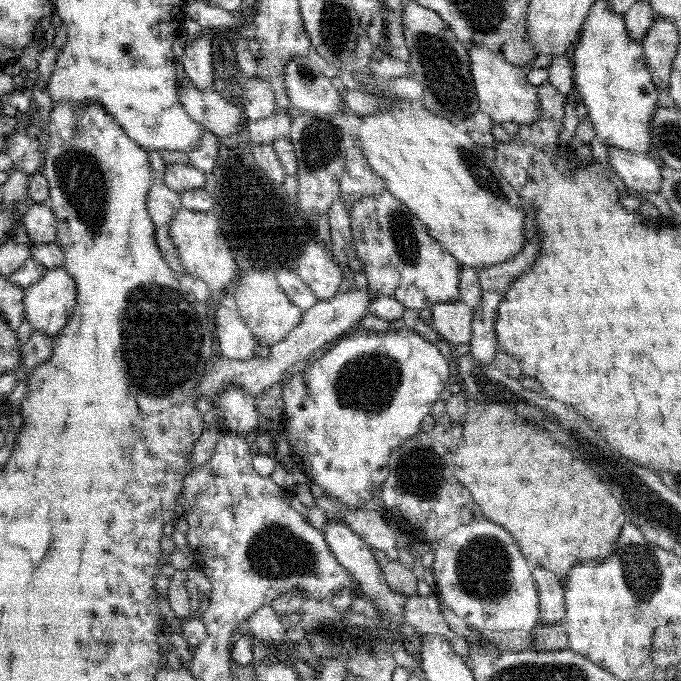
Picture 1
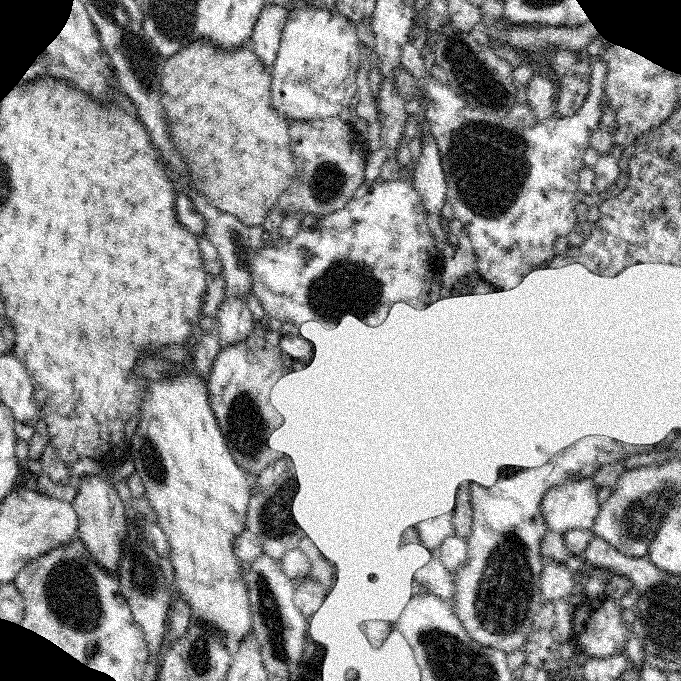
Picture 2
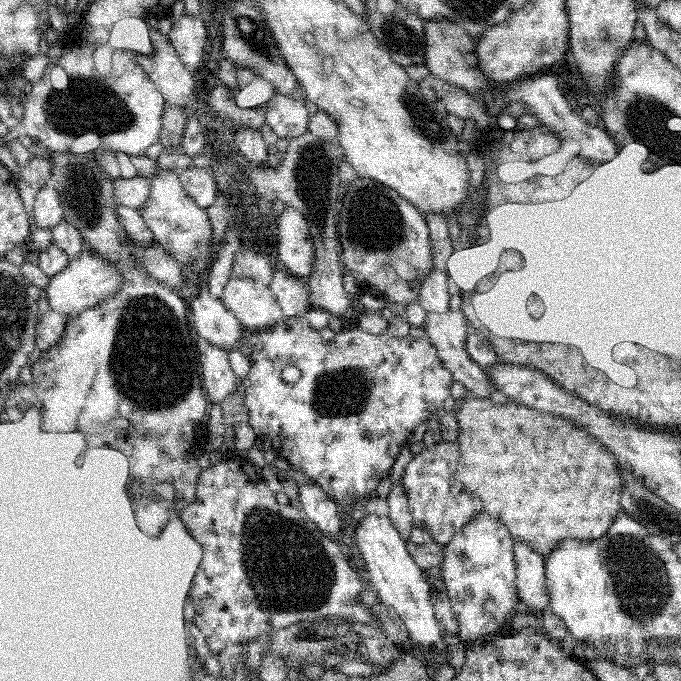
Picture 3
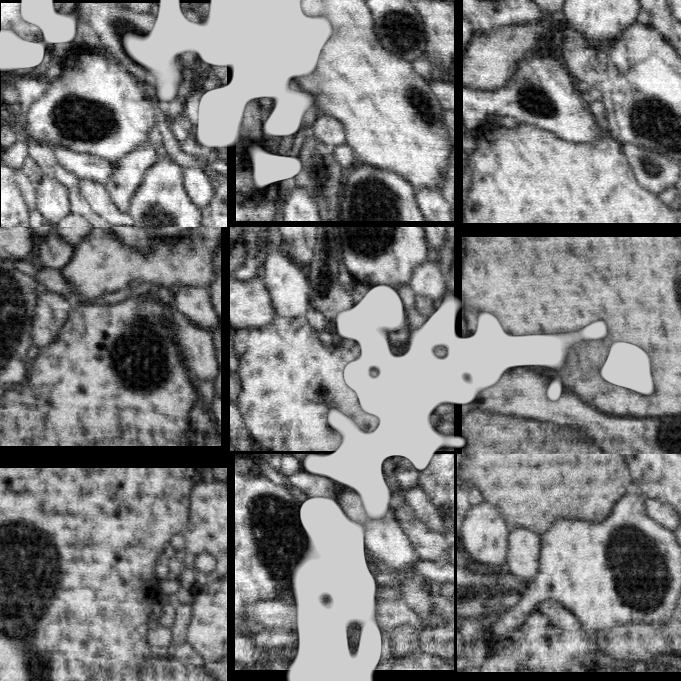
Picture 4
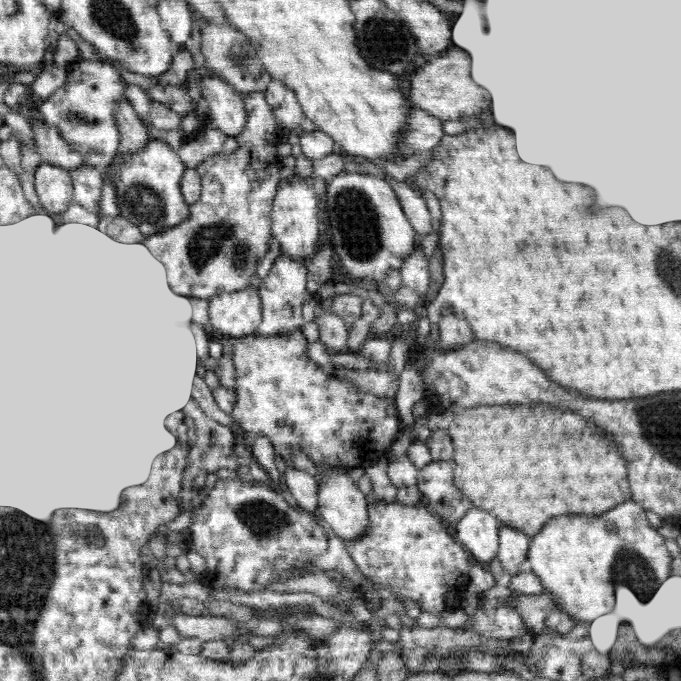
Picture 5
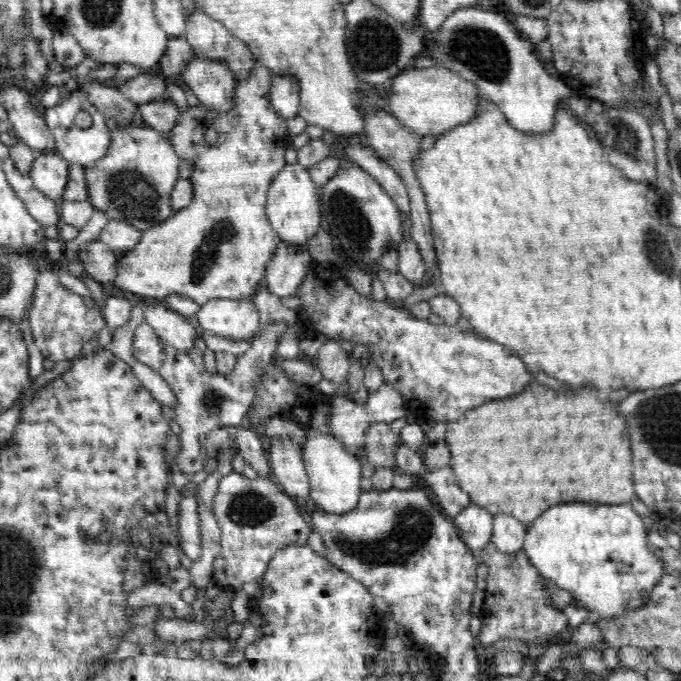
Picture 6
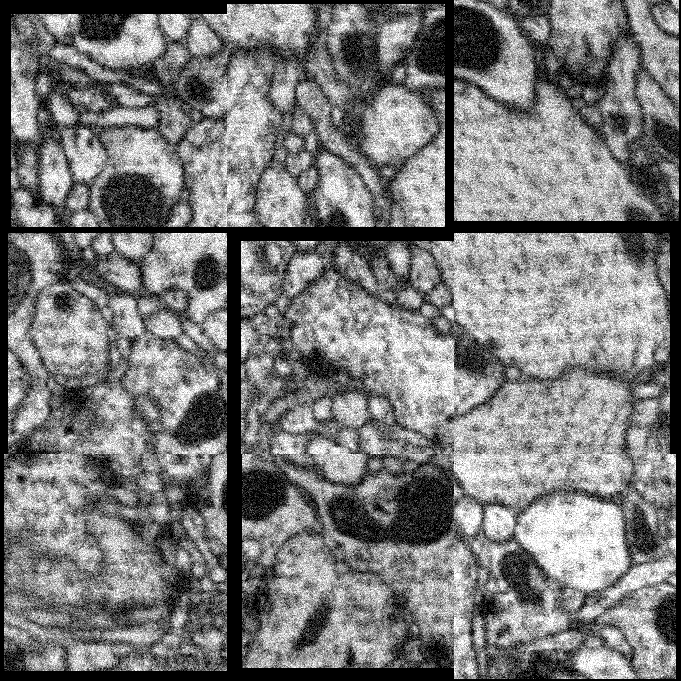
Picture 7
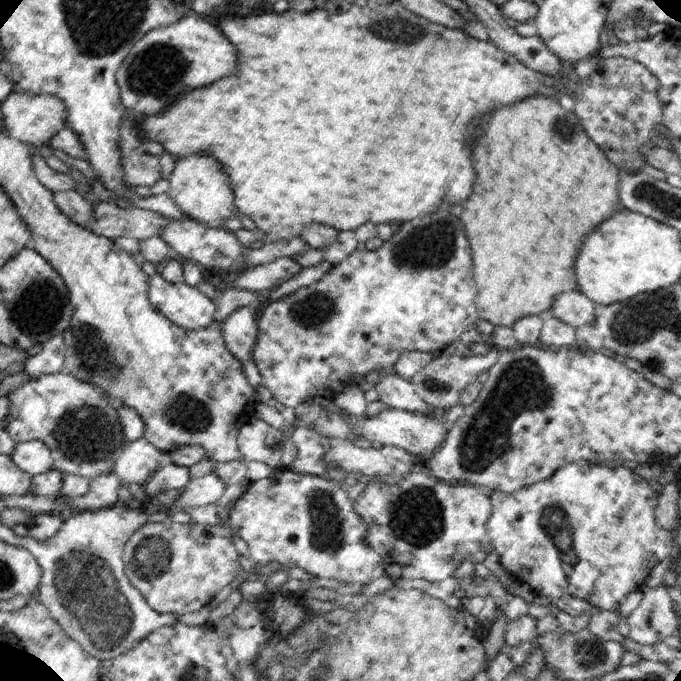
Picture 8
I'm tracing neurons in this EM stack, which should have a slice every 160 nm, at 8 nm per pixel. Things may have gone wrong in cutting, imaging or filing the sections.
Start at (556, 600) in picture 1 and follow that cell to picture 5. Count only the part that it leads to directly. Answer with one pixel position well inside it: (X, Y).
(514, 546)

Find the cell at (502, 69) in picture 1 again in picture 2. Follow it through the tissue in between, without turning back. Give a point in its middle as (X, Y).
(102, 517)

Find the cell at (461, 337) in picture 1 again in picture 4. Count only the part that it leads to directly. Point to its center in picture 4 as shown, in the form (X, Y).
(428, 280)

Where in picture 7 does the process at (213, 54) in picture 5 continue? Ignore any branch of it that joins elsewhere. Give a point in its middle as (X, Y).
(201, 40)

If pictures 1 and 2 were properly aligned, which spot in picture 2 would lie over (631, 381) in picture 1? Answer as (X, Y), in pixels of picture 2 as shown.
(97, 177)

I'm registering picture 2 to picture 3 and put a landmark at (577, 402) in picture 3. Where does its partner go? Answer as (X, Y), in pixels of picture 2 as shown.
(155, 181)

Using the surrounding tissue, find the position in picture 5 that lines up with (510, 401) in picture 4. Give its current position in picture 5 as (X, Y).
(502, 391)

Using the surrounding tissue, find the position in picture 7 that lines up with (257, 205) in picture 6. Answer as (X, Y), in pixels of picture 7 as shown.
(248, 209)

